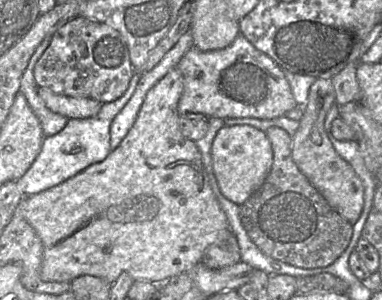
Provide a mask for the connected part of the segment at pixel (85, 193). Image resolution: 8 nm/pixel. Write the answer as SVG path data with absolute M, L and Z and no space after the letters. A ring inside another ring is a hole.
M173 68L147 92L132 128L118 147L111 151L103 161L90 165L75 176L54 187L22 198L17 207L21 210L25 220L35 230L43 245L40 272L43 280L71 282L78 276L92 275L109 283L114 283L122 273L127 273L134 281L167 282L173 276L186 273L196 264L201 263L201 258L206 248L214 244L218 239L224 239L224 234L227 233L227 230L230 230L227 217L209 184L203 167L202 156L195 142L185 138L179 128L177 105L182 91L183 82L181 74L177 68Z

